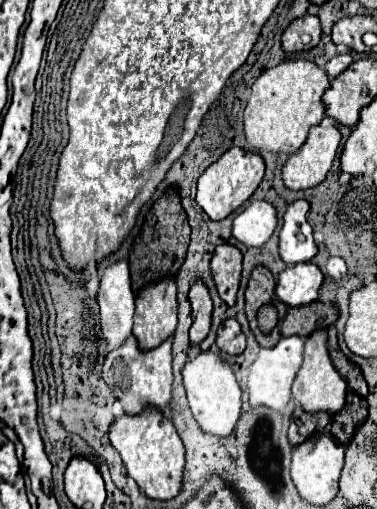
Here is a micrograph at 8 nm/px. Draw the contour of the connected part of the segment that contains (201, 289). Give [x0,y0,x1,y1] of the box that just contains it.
[188,277,212,345]

